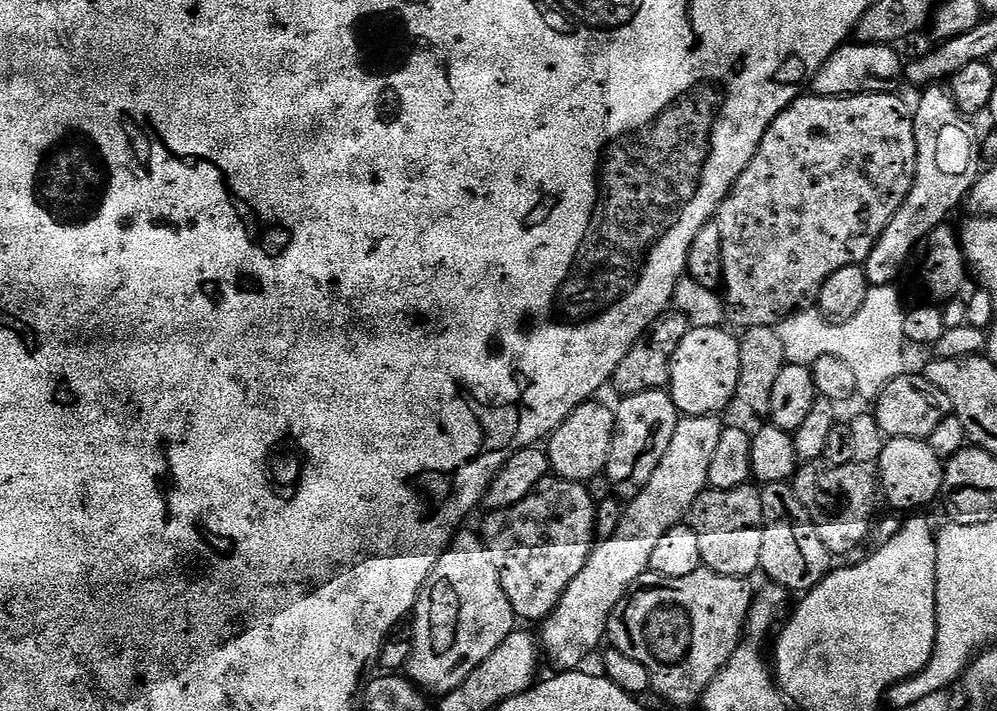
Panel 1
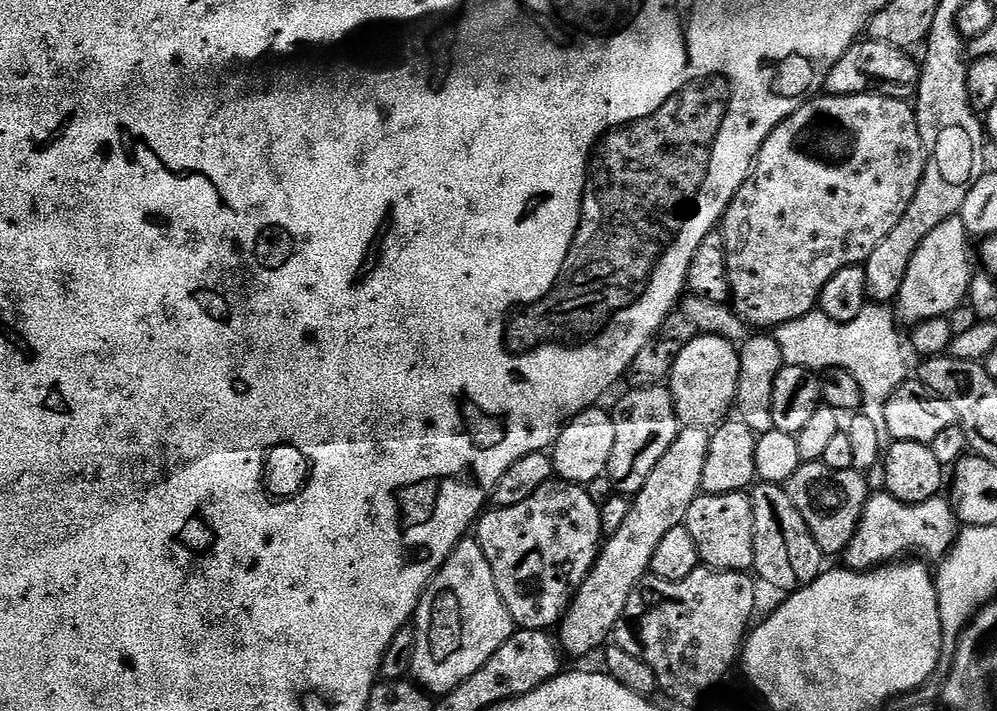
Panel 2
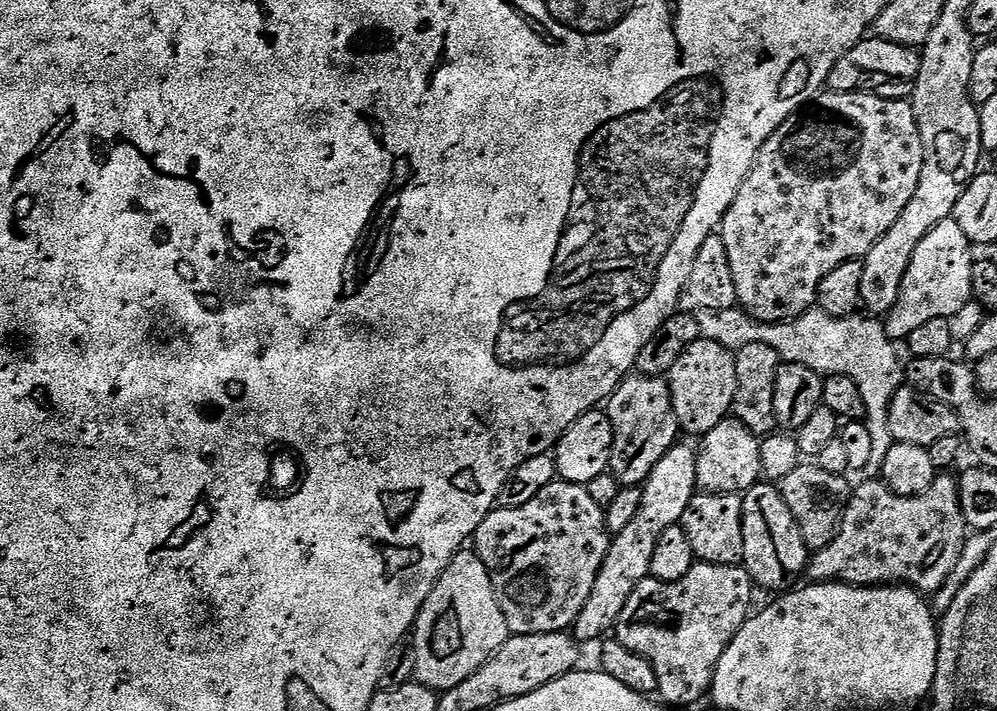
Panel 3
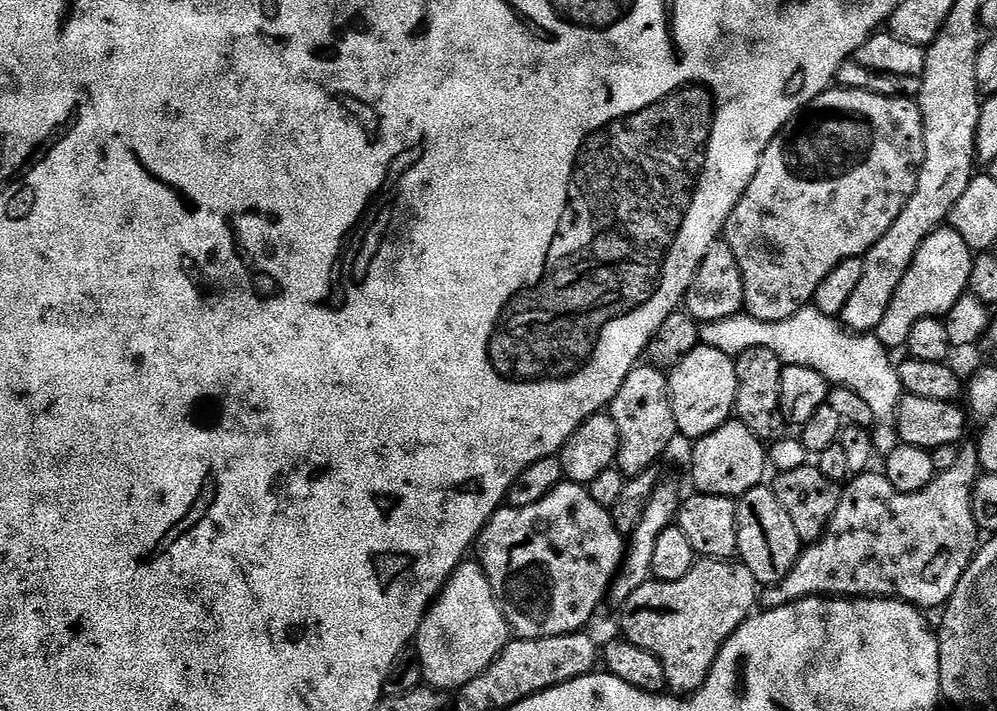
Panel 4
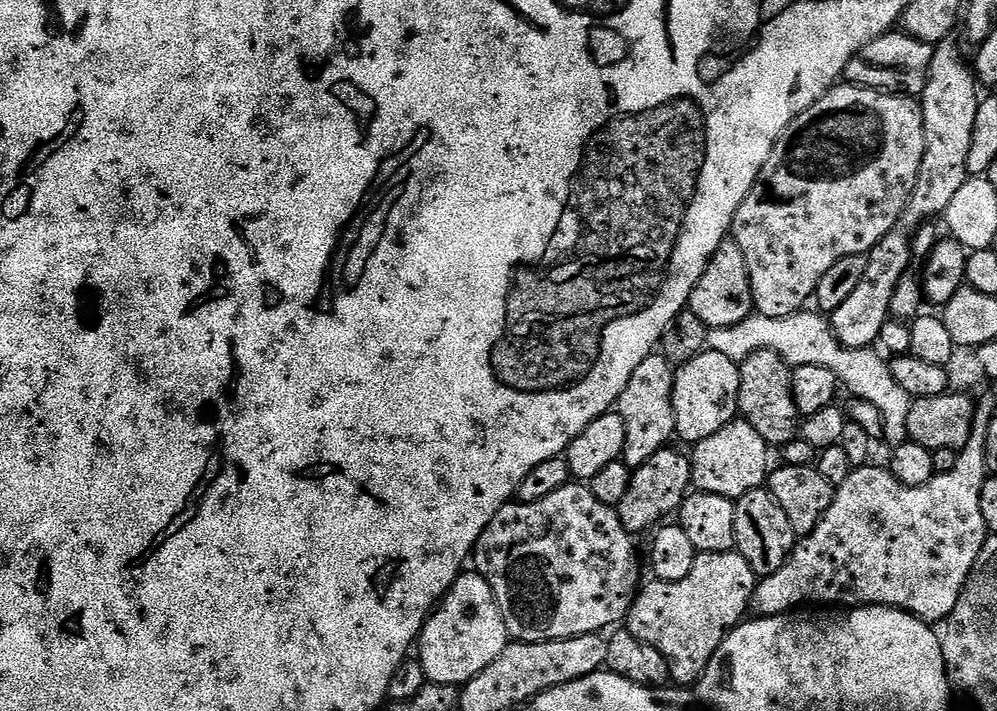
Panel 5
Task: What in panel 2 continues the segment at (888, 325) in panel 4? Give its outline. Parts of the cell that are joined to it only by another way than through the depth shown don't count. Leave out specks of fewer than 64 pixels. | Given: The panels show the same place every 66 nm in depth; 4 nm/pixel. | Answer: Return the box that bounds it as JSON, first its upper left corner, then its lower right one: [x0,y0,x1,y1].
[894,214,971,326]

